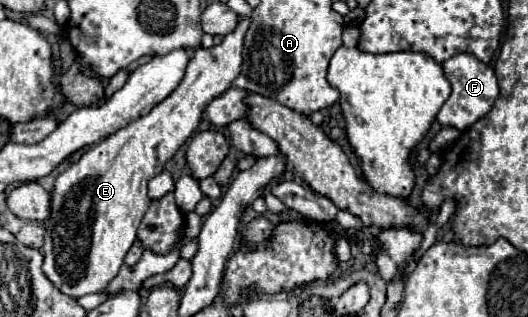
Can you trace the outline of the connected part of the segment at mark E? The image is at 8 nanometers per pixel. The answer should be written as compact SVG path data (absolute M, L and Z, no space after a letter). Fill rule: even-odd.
M239 16L237 30L233 34L227 34L221 44L213 46L211 50L201 48L193 54L185 78L163 102L159 102L147 116L141 116L139 120L117 130L115 134L101 140L99 144L91 146L77 164L67 168L55 180L51 216L43 224L45 226L43 274L53 282L53 286L61 294L67 294L73 300L77 300L85 294L105 292L109 282L119 274L123 260L137 238L137 228L141 224L141 218L151 204L151 200L147 198L147 182L153 176L157 176L163 170L165 162L179 150L179 146L189 136L195 134L207 104L231 88L231 82L241 70L241 50L243 50L243 36L247 26L249 26L249 18Z

